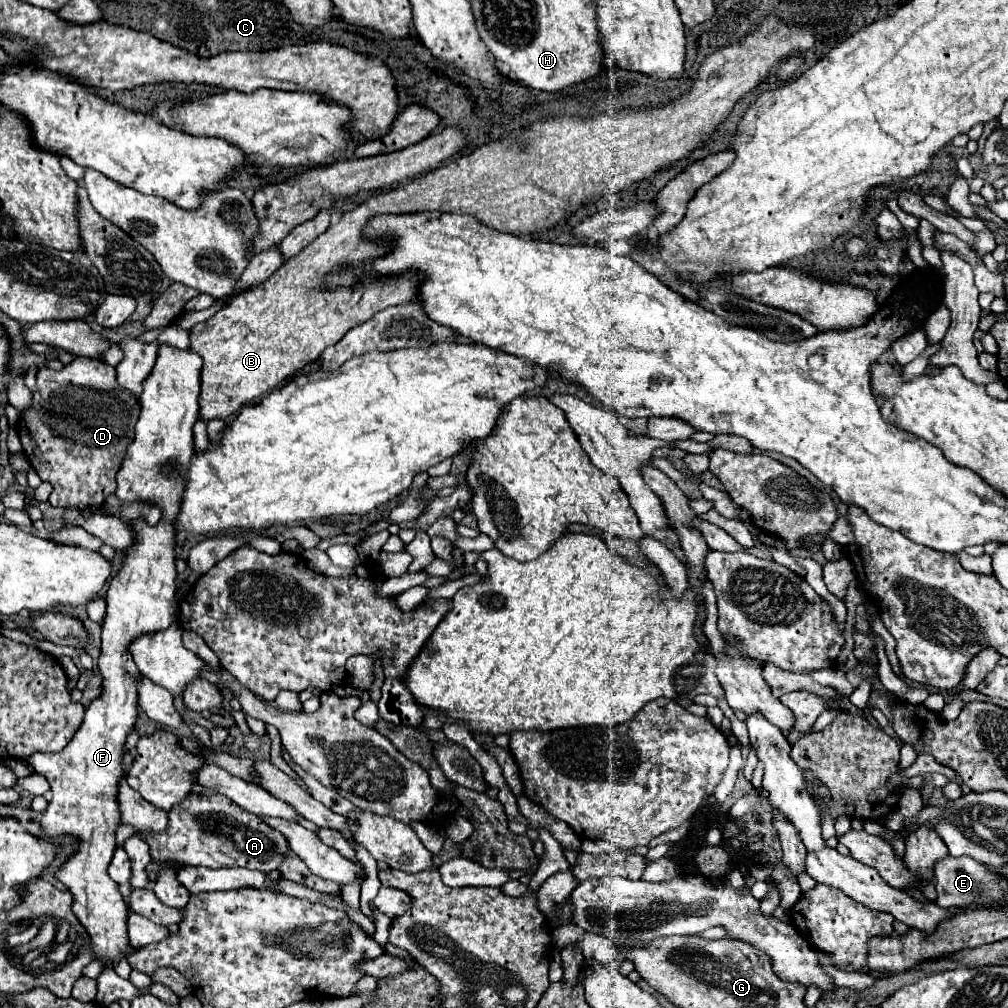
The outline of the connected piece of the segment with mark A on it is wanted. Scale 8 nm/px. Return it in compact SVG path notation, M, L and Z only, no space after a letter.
M189 794L183 802L175 804L169 812L169 826L157 836L143 836L151 848L151 856L157 864L177 864L177 866L207 866L207 868L251 868L261 872L277 870L283 858L289 854L287 840L283 834L265 826L263 820L241 806L231 802L223 794Z

